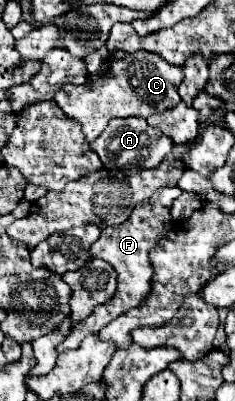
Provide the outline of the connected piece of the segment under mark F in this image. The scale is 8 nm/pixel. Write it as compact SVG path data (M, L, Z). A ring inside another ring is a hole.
M148 201L146 203L138 203L124 223L102 229L102 235L90 247L90 253L92 253L92 257L110 261L114 265L114 269L118 271L118 289L114 293L114 299L110 299L108 303L96 307L94 313L88 319L80 321L74 327L74 335L68 335L58 345L60 353L64 353L68 349L78 349L80 343L84 341L84 337L96 335L104 325L108 325L110 321L114 321L118 315L122 315L128 309L140 307L146 301L146 297L150 295L152 277L154 277L154 267L150 263L150 249L154 249L164 235L166 235L166 225L162 221L158 221L158 217L152 211L152 203L148 203Z

